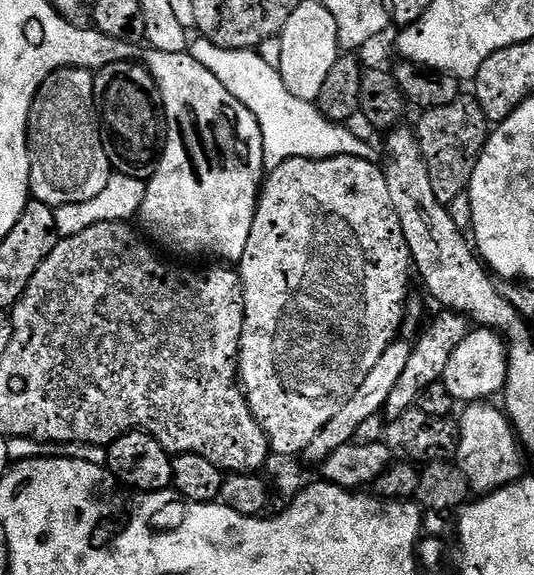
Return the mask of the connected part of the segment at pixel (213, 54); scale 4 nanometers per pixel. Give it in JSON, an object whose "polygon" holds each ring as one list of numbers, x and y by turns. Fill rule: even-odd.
{"polygon":[[198,37,195,40,195,43,193,40,189,44,188,54,196,61,200,61,200,65,204,65,204,69,208,69,208,73,212,73,216,81,220,81,220,85,224,85,224,89,228,89,228,93,232,93,232,97,236,97,236,101,243,103,256,117,262,130,262,165,267,172,275,171,289,159,331,159,347,155,360,157,369,163,379,162,380,157,373,142,365,143,355,134,350,133,345,125,325,119,314,103,300,101,300,97,292,97,292,93,288,93,288,85,284,85,282,74,278,72,278,69,262,61,257,50,220,49,220,45,212,45,212,41,207,39]]}

